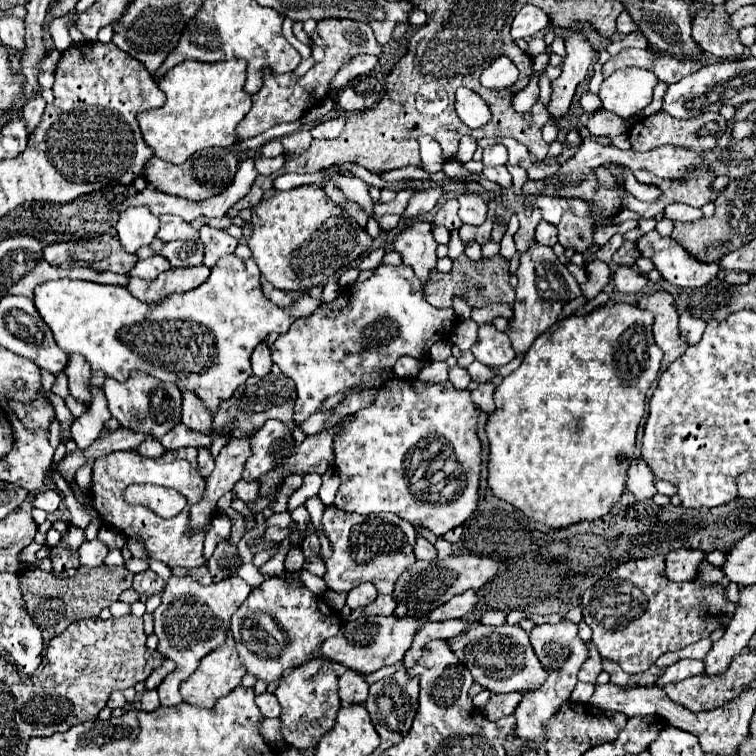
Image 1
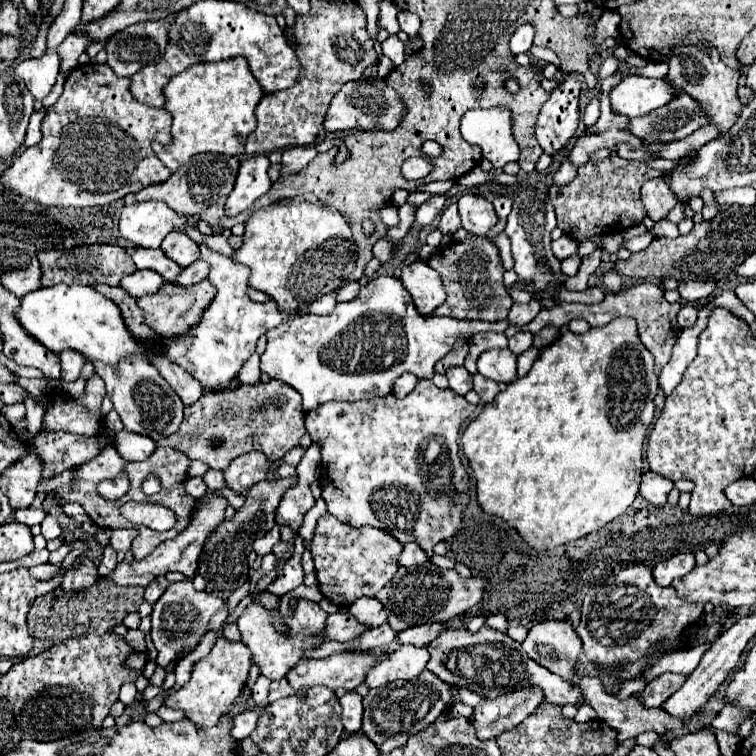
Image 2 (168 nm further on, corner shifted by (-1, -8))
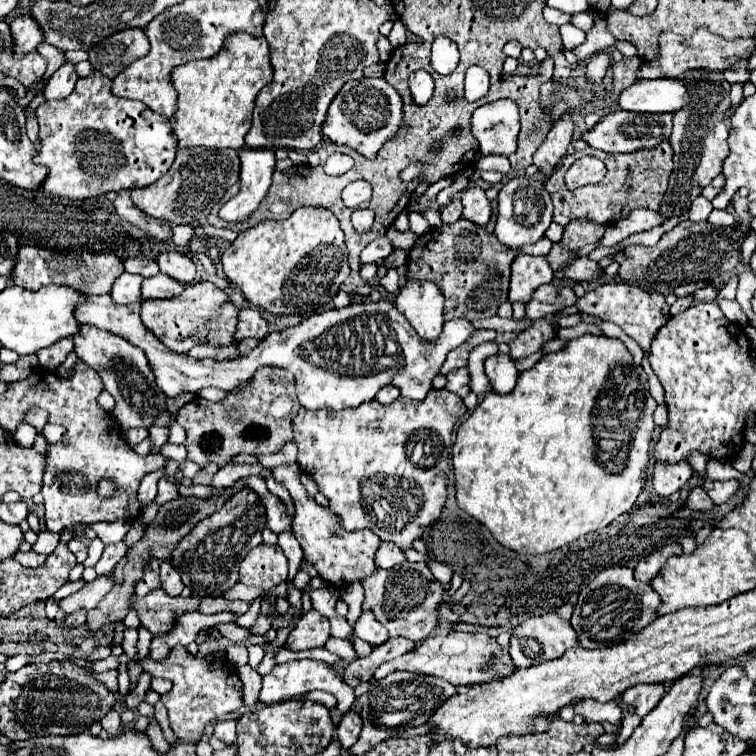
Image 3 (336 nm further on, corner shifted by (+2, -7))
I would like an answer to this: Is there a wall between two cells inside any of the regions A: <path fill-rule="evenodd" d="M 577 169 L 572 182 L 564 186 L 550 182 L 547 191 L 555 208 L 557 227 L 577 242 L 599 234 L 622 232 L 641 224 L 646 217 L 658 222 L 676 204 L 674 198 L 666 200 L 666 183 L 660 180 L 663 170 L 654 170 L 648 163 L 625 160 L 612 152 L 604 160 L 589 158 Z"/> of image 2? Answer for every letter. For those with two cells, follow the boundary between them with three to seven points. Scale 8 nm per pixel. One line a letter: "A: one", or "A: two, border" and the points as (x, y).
A: two, border (659, 180), (647, 180), (640, 189), (643, 206), (648, 216)

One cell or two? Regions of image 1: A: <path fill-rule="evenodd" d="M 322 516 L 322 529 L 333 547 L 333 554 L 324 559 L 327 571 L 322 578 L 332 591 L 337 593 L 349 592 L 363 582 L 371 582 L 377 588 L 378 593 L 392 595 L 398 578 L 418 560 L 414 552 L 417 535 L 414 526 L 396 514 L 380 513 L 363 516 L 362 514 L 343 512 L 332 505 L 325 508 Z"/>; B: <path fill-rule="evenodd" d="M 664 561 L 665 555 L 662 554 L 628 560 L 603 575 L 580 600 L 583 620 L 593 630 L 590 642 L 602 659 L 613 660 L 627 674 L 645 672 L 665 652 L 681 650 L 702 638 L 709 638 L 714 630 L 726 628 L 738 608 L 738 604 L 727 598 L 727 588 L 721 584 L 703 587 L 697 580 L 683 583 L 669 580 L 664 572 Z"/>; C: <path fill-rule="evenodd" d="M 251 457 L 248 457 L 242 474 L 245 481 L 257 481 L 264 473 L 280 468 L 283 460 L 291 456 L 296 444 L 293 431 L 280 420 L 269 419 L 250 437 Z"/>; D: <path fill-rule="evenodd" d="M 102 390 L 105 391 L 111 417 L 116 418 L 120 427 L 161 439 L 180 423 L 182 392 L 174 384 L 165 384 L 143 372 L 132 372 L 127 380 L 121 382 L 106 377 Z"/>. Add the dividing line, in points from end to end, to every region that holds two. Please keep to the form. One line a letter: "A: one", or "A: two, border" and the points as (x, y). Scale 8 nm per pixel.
A: one
B: one
C: one
D: one

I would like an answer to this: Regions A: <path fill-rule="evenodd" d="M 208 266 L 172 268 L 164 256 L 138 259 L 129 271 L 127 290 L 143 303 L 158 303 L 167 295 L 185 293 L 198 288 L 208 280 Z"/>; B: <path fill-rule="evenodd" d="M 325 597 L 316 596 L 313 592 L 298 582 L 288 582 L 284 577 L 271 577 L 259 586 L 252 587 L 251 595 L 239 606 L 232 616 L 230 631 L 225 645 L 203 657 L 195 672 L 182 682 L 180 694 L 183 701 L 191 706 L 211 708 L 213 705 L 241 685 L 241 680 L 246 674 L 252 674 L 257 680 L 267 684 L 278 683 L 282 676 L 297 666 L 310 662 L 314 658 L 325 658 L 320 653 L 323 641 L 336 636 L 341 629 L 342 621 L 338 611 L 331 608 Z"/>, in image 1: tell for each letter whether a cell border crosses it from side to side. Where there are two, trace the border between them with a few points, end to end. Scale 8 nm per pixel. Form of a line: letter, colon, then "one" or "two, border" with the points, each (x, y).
A: two, border (171, 267), (152, 279), (136, 276), (128, 277)
B: two, border (229, 634), (232, 636), (238, 659), (246, 673)

